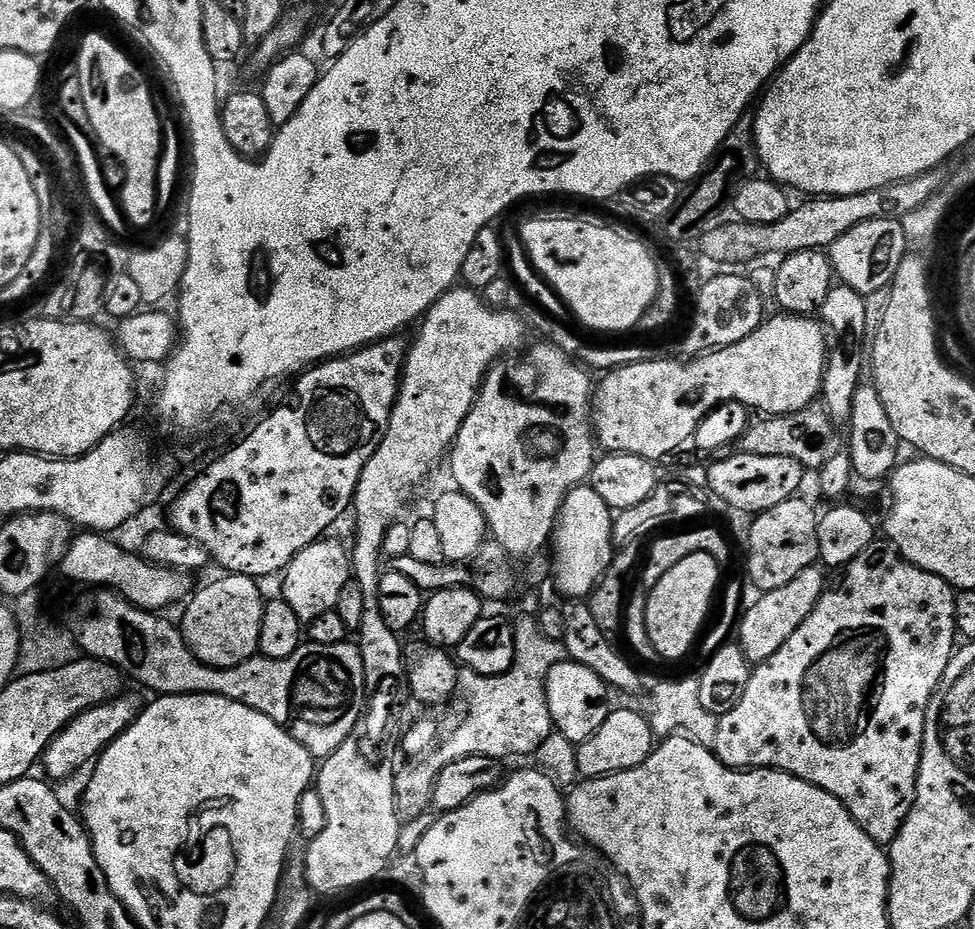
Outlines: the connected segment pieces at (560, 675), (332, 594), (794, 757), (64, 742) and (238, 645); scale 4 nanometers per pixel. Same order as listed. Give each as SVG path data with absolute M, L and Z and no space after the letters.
M564 658L561 664L555 664L547 669L544 677L552 727L564 735L570 743L579 746L595 734L598 726L602 726L602 722L606 722L610 711L608 705L610 686L594 670L590 670L585 664L577 664L571 658Z
M321 538L314 541L306 550L302 550L288 564L283 573L284 592L282 598L298 614L301 625L307 626L314 618L327 612L334 612L338 606L338 597L342 595L342 586L352 579L352 557L347 547L343 548L336 540Z
M873 546L867 548L854 562L843 569L840 581L829 587L824 597L814 606L814 610L790 634L790 638L764 664L752 668L752 677L746 686L746 694L742 694L742 702L734 706L725 716L719 717L716 757L728 768L776 768L780 772L789 772L792 776L802 778L838 798L846 806L848 813L857 820L870 834L875 844L891 845L892 839L900 832L904 819L910 814L916 797L916 779L920 773L920 755L924 745L924 727L926 726L926 710L930 706L930 698L938 690L942 678L946 674L946 666L952 660L952 654L958 647L958 617L956 614L957 589L942 578L930 574L921 568L915 568L899 555L891 546Z
M121 694L115 700L94 706L81 716L76 716L48 743L42 757L42 768L44 764L45 772L43 775L49 781L57 782L56 780L70 779L75 772L82 771L84 767L87 769L100 753L110 746L112 740L118 739L134 723L141 711L142 703L140 704L138 697Z
M221 575L221 580L208 584L188 604L184 612L182 631L188 648L203 664L212 668L233 668L242 662L253 659L260 646L260 631L262 630L262 614L264 613L265 597L260 597L260 588L255 579L250 576Z

